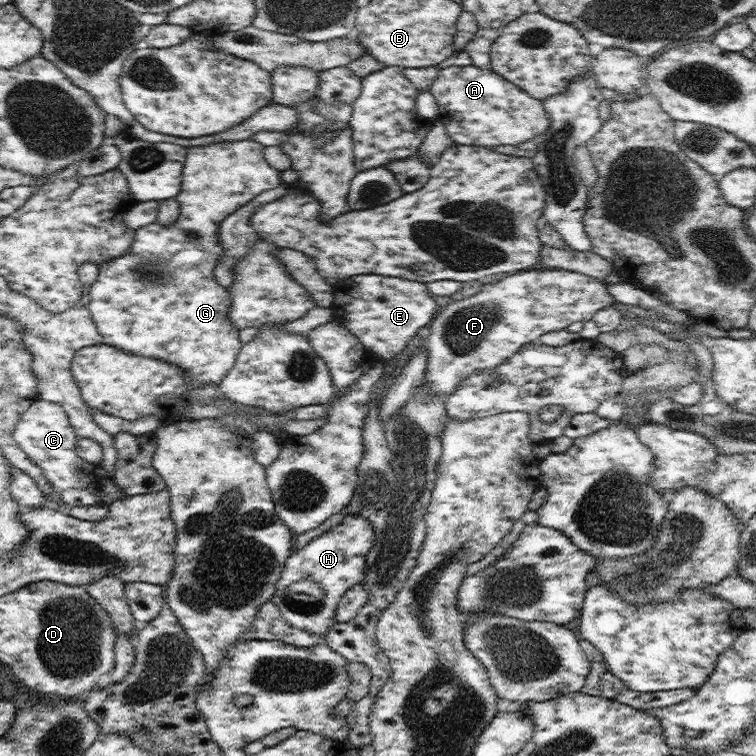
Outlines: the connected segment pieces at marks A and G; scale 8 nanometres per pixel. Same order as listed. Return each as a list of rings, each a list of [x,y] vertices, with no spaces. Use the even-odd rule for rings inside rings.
[[[472,64],[468,66],[446,67],[445,69],[439,71],[439,75],[434,79],[434,82],[431,84],[429,91],[436,99],[436,104],[439,104],[439,113],[436,119],[444,123],[448,136],[453,140],[455,144],[458,145],[483,146],[489,148],[497,147],[500,144],[518,146],[527,140],[537,140],[540,136],[543,136],[543,134],[550,128],[551,125],[550,115],[547,115],[546,110],[544,110],[544,102],[542,99],[531,97],[527,94],[527,92],[524,92],[521,88],[518,88],[516,84],[511,83],[503,76],[500,76],[497,72],[494,72],[490,67],[480,68]]]
[[[250,138],[187,149],[181,191],[177,196],[181,204],[179,217],[169,225],[152,223],[137,228],[129,251],[99,266],[99,275],[90,289],[89,310],[103,344],[122,352],[173,364],[174,368],[184,372],[184,384],[189,386],[188,389],[204,388],[208,384],[219,386],[227,377],[243,344],[239,331],[232,328],[228,320],[231,306],[229,288],[222,286],[215,277],[215,268],[224,252],[219,245],[219,228],[224,219],[247,205],[249,200],[283,183],[281,172],[266,162],[263,148],[258,141]]]

